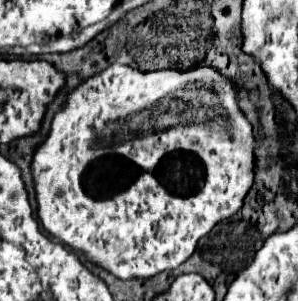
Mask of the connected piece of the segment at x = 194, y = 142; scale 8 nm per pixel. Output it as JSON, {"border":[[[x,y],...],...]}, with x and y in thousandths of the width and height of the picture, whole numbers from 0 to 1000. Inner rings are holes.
{"border":[[[376,209],[268,276],[221,312],[221,342],[174,389],[154,462],[107,515],[101,561],[141,754],[242,831],[279,837],[295,867],[389,927],[497,927],[631,867],[664,801],[732,734],[799,708],[852,615],[852,435],[812,362],[799,362],[792,322],[792,276],[705,216],[664,216],[631,236],[550,229],[483,243],[436,216]],[[698,382],[805,382],[805,455],[785,449],[785,422],[711,435],[691,415],[711,409]]]}

